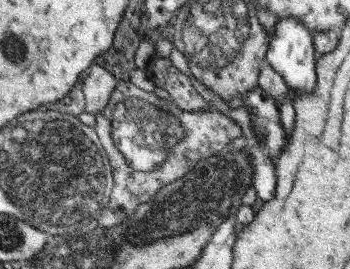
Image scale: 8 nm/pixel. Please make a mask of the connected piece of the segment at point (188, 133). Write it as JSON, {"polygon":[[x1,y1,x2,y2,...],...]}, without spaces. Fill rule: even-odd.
{"polygon":[[129,80,114,85,106,107,95,115,93,129,109,161,113,185,102,215,97,219,96,224,92,224,92,228,88,228,88,231,92,231,97,226,107,229,111,225,120,224,141,202,149,201,160,187,182,178,199,161,216,154,230,140,241,135,240,127,232,119,209,105,206,110,184,112,174,103,159,99,153,92,148,93,137,88],[181,134,183,137,177,142,176,136]]}

